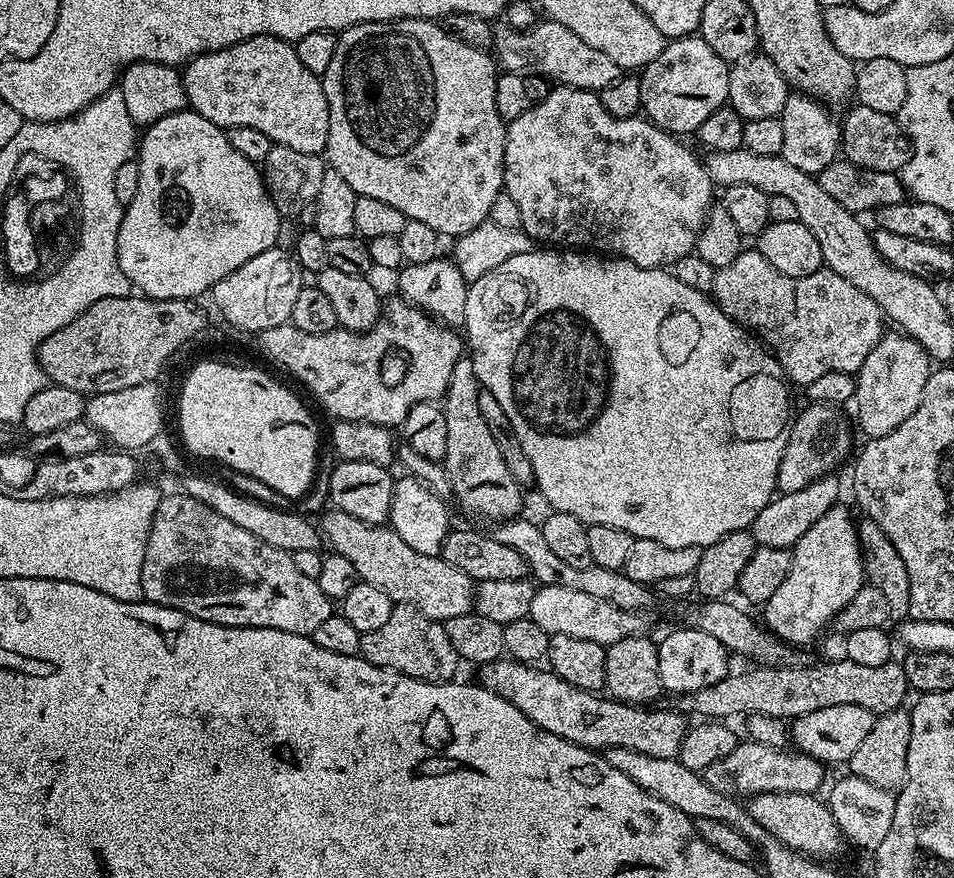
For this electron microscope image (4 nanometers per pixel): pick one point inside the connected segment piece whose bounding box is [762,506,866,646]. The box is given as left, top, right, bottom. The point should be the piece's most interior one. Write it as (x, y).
(827, 569)

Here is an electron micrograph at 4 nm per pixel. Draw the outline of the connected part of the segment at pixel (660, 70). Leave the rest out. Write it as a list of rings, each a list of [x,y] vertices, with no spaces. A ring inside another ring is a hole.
[[[699,34],[669,39],[662,54],[639,73],[643,115],[665,132],[695,134],[714,110],[728,104],[729,67],[729,61],[719,56]]]

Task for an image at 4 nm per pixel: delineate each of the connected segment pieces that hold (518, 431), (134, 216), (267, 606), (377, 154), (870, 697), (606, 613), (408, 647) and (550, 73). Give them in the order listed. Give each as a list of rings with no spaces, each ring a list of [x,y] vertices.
[[[552,246],[518,254],[469,283],[462,332],[480,387],[498,398],[506,418],[510,418],[510,426],[526,458],[530,458],[530,466],[534,466],[536,488],[551,511],[574,514],[587,525],[618,526],[637,540],[704,548],[726,534],[751,529],[754,518],[777,495],[778,462],[782,462],[782,450],[786,450],[794,419],[793,389],[782,366],[757,337],[733,322],[705,293],[678,282],[671,271],[643,268],[611,254],[557,250]]]
[[[185,110],[175,112],[158,122],[147,125],[143,129],[142,139],[138,144],[138,163],[140,165],[138,191],[134,193],[134,202],[126,205],[124,217],[118,230],[118,266],[122,266],[122,274],[126,274],[126,278],[131,282],[137,293],[143,294],[149,300],[192,300],[193,298],[200,298],[196,296],[202,295],[203,292],[205,295],[218,281],[226,278],[226,274],[238,270],[238,266],[250,262],[250,258],[262,254],[262,250],[277,247],[279,240],[276,239],[280,236],[282,217],[266,190],[261,169],[257,165],[246,162],[246,158],[242,158],[242,154],[238,154],[238,150],[234,150],[234,146],[230,146],[227,131],[219,128],[214,122],[202,118],[194,111]]]
[[[187,494],[165,495],[152,519],[146,542],[146,554],[142,558],[142,590],[149,604],[161,604],[174,610],[182,610],[199,620],[221,624],[231,628],[273,628],[299,636],[311,636],[318,625],[334,614],[333,601],[322,594],[322,586],[314,578],[306,578],[294,570],[291,552],[278,550],[254,538],[250,530],[242,530],[230,518],[222,518],[218,510],[210,510],[198,498]]]
[[[393,20],[391,22],[356,24],[352,28],[344,29],[343,32],[339,33],[338,50],[334,50],[334,59],[330,61],[330,66],[322,78],[326,102],[330,110],[330,130],[328,131],[328,147],[326,149],[327,163],[335,172],[342,174],[342,178],[346,178],[346,182],[350,182],[350,186],[356,191],[357,196],[379,198],[382,202],[387,202],[389,206],[394,206],[397,210],[402,210],[402,214],[406,219],[426,222],[426,226],[430,226],[434,231],[439,232],[441,237],[448,238],[448,236],[452,236],[451,238],[459,238],[466,235],[470,230],[474,230],[474,226],[478,226],[483,220],[488,219],[490,206],[494,202],[494,198],[498,198],[498,194],[504,191],[504,151],[506,150],[508,130],[506,121],[498,114],[498,106],[494,106],[494,86],[496,85],[497,75],[497,61],[488,52],[474,50],[474,46],[466,46],[466,42],[458,42],[458,38],[446,34],[443,27],[436,20]]]
[[[847,658],[832,660],[829,664],[805,662],[799,666],[752,666],[749,672],[724,676],[714,686],[697,692],[681,692],[671,697],[670,704],[681,714],[693,712],[696,718],[711,718],[720,722],[724,716],[747,717],[752,714],[769,715],[785,722],[797,720],[802,714],[811,714],[825,706],[862,706],[873,714],[894,712],[910,696],[904,665],[889,662],[882,666],[858,666]]]
[[[545,584],[537,587],[534,602],[530,602],[528,611],[528,619],[538,622],[538,626],[542,626],[542,630],[546,630],[549,636],[570,634],[574,638],[586,638],[605,646],[617,643],[620,639],[641,635],[645,631],[644,618],[641,613],[627,612],[618,606],[610,606],[610,602],[602,602],[602,598],[582,594],[582,590]]]
[[[393,603],[390,610],[390,619],[379,630],[370,630],[360,634],[360,655],[366,662],[379,668],[389,668],[395,672],[406,674],[410,678],[418,678],[422,682],[431,684],[446,684],[457,679],[456,671],[462,667],[460,655],[454,650],[450,637],[446,635],[443,623],[418,610],[409,604]]]
[[[547,18],[541,19],[528,31],[497,27],[494,32],[494,56],[503,71],[535,74],[566,88],[597,94],[622,75],[622,69],[607,54],[602,54],[602,50],[594,50],[594,46],[582,42],[582,38],[566,30],[562,22]]]

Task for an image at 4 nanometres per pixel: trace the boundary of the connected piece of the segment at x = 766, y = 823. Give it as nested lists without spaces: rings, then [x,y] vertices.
[[[757,792],[749,800],[752,801],[747,801],[748,813],[750,818],[754,818],[754,822],[758,822],[758,826],[778,838],[778,842],[809,858],[836,856],[840,847],[846,844],[834,814],[819,795],[811,792]]]

